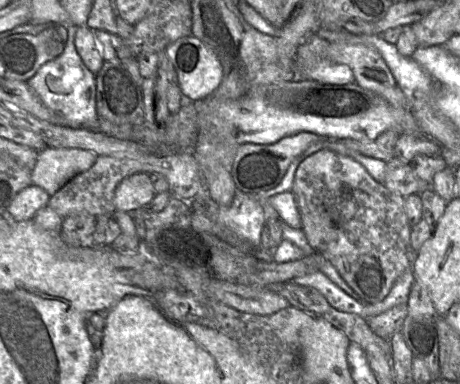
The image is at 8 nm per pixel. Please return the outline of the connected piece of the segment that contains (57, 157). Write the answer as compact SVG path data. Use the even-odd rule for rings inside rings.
M46 147L38 152L31 174L31 184L53 196L73 177L93 166L94 153L80 148Z

